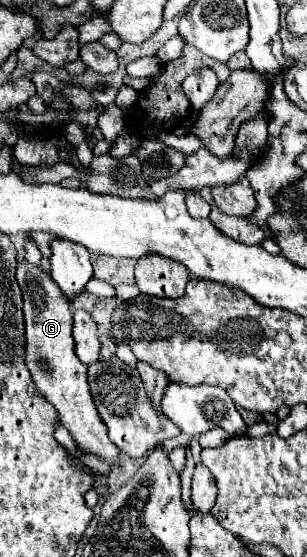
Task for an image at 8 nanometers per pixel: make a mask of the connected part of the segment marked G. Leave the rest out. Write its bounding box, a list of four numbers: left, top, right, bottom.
[16,260,118,464]

